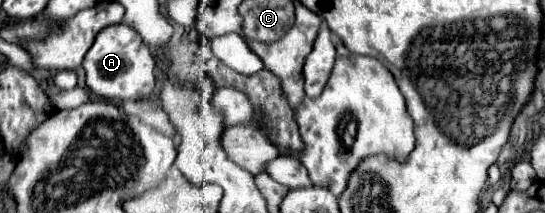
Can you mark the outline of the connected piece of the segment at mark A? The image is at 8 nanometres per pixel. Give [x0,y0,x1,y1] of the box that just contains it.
[84,25,156,101]

